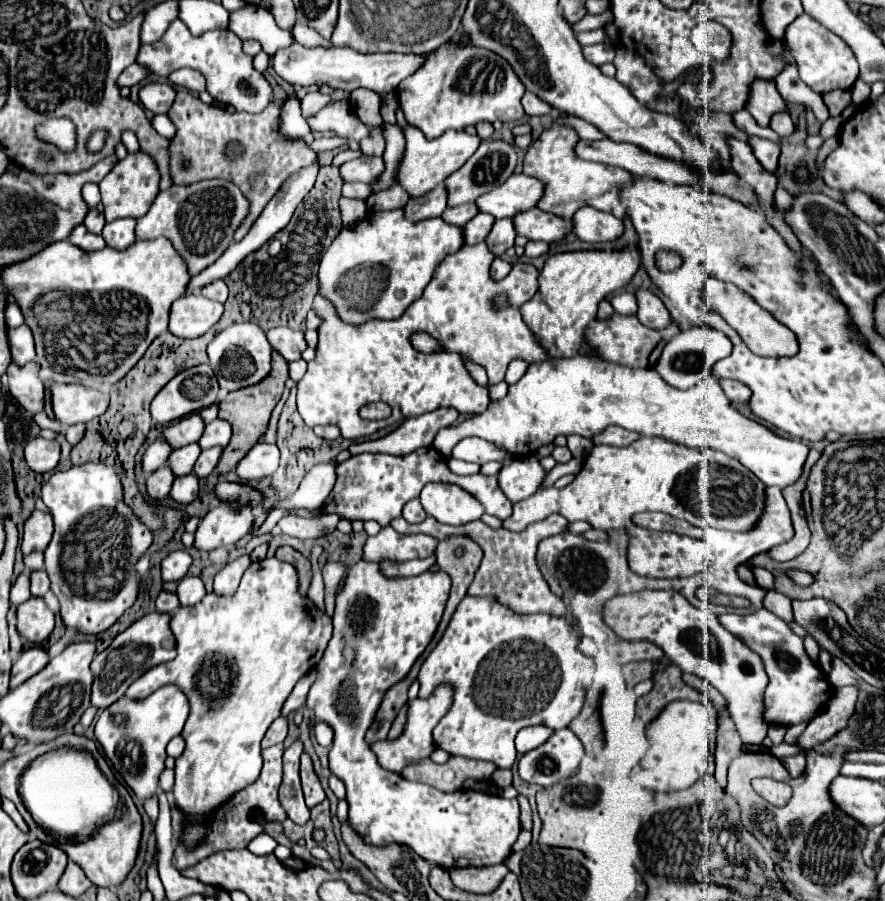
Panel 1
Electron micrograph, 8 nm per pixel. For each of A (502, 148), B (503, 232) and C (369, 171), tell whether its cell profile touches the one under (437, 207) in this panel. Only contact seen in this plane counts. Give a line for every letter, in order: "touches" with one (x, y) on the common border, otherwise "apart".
A: touches (446, 194)
B: apart
C: apart

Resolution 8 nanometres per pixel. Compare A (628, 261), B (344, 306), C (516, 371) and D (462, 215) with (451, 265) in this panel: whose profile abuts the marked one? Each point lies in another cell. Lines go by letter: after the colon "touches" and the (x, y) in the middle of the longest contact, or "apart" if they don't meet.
A: touches (528, 325)
B: touches (386, 319)
C: touches (510, 362)
D: apart

